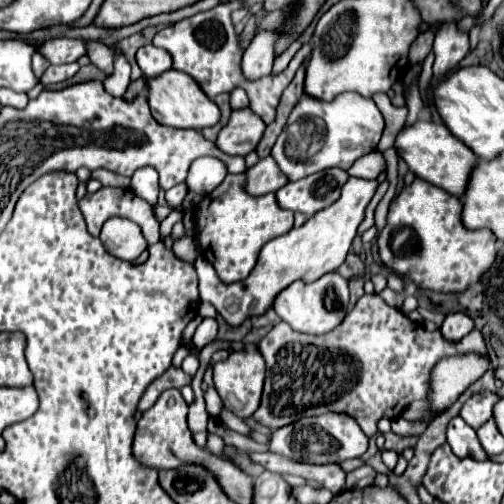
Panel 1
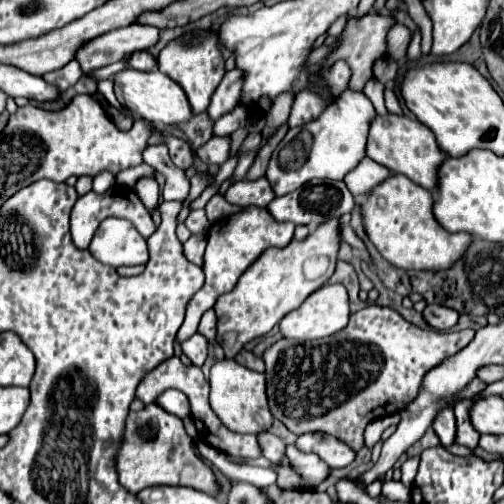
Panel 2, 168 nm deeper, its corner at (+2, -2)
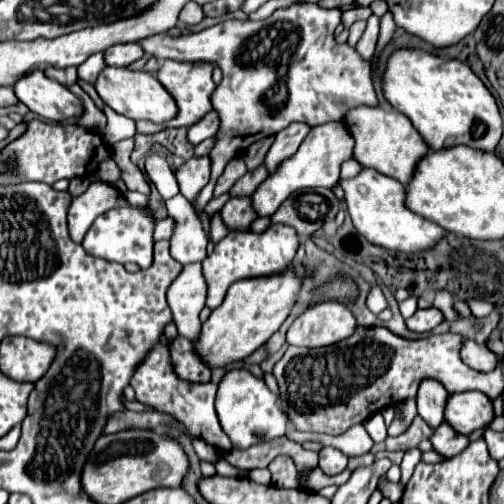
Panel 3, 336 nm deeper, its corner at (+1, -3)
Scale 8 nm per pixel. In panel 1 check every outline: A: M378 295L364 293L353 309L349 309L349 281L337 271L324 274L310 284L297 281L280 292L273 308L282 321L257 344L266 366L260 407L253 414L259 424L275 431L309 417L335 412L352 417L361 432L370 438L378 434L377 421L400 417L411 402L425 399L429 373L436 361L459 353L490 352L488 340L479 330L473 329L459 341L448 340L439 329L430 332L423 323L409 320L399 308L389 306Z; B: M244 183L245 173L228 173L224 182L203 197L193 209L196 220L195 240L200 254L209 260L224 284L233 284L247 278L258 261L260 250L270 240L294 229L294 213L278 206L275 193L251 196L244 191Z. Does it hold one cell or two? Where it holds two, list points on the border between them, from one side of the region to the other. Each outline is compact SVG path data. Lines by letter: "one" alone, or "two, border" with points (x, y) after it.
A: two, border (349, 309), (343, 319), (325, 333), (304, 333), (293, 329), (282, 321)
B: one

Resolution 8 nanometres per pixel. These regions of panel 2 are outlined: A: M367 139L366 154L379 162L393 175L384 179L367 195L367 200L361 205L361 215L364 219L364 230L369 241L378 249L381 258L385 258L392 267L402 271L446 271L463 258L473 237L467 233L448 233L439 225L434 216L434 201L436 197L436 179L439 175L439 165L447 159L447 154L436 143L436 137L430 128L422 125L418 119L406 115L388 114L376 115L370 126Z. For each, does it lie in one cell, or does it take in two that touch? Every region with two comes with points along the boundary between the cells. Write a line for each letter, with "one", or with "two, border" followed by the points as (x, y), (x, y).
A: two, border (393, 173), (401, 173), (435, 194)

